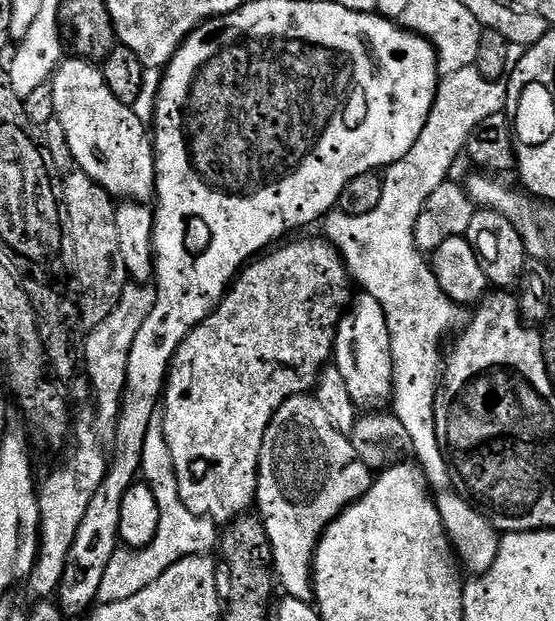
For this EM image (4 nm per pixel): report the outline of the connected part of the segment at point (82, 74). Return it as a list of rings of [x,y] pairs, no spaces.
[[[70,56],[59,62],[48,85],[52,88],[54,116],[60,120],[60,124],[64,124],[64,133],[68,135],[68,148],[74,157],[74,166],[96,180],[96,184],[100,184],[100,188],[104,188],[115,200],[149,203],[155,197],[154,144],[147,123],[145,126],[138,119],[137,109],[120,104],[120,100],[112,96],[101,69],[85,58]]]

